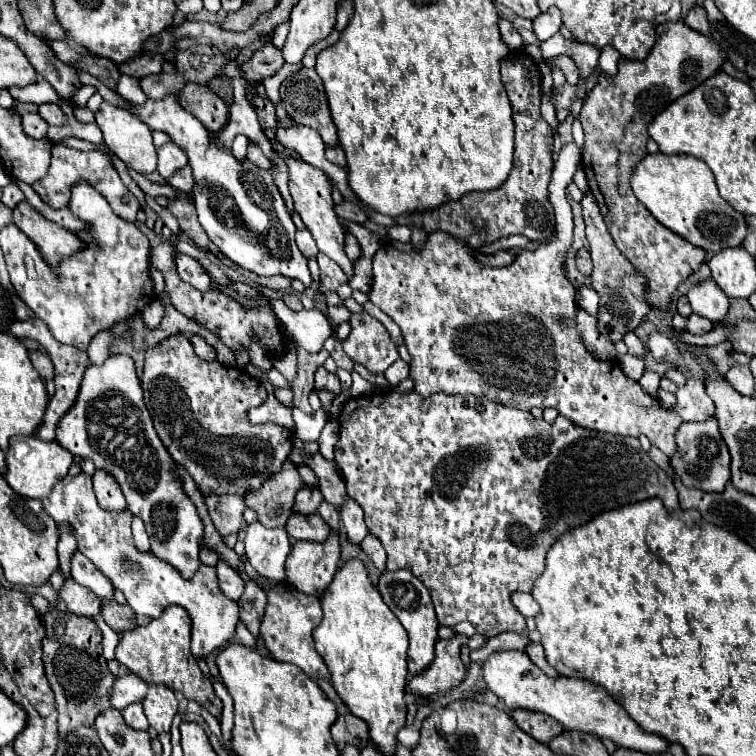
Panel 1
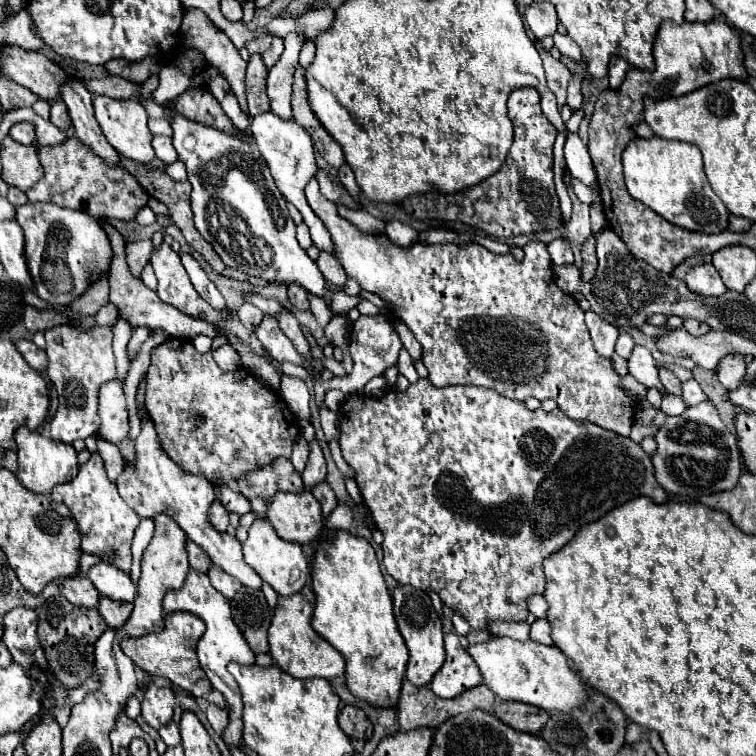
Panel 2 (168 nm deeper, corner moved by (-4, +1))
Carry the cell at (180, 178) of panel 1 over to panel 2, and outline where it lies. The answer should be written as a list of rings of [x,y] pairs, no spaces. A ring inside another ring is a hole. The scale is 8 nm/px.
[[[175,160],[175,162],[167,164],[165,170],[173,180],[187,180],[187,170],[185,170],[185,164],[181,160]]]

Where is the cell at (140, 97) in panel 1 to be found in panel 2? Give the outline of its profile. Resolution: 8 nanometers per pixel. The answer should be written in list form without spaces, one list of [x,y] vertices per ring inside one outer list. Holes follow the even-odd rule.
[[[163,66],[159,70],[159,88],[153,92],[153,100],[163,104],[175,100],[189,88],[189,76],[185,75],[177,66]]]

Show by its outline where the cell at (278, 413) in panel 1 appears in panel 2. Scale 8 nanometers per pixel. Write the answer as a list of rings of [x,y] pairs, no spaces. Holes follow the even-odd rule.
[[[245,302],[245,304],[241,306],[241,310],[239,310],[239,318],[241,318],[243,326],[245,326],[249,332],[253,332],[253,328],[261,322],[263,312],[261,312],[257,306],[253,306],[251,302]]]

